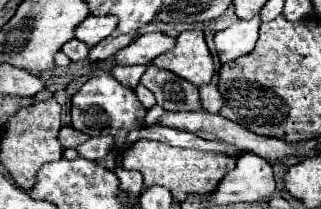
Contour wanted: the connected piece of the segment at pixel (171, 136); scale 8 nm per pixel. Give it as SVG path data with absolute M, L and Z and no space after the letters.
M162 128L162 142L170 144L170 146L180 146L180 148L196 148L196 150L204 150L204 152L218 152L218 154L228 154L228 156L240 156L240 150L234 150L232 146L220 144L220 142L208 142L196 134L190 134L186 130L176 130L176 128Z

